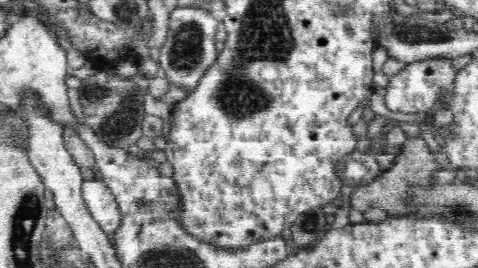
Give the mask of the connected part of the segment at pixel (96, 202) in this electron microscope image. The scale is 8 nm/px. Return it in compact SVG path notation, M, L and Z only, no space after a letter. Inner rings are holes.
M98 176L82 182L82 197L104 233L112 235L122 226L122 213L110 188Z

